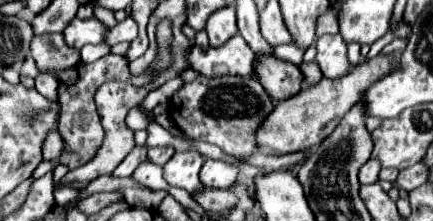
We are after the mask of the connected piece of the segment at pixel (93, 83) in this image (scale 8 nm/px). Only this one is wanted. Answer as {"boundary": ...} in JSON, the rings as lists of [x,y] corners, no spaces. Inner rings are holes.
{"boundary":[[[109,53],[93,63],[79,61],[71,69],[63,69],[63,73],[55,75],[55,79],[59,83],[57,97],[61,105],[61,119],[57,131],[65,139],[65,151],[59,163],[67,165],[69,169],[77,169],[79,165],[85,165],[87,161],[91,161],[91,157],[95,157],[95,149],[99,149],[104,139],[104,130],[99,125],[99,115],[95,111],[95,101],[93,101],[95,89],[105,81],[127,81],[133,79],[133,75],[129,73],[129,61],[125,57],[111,57]]]}

